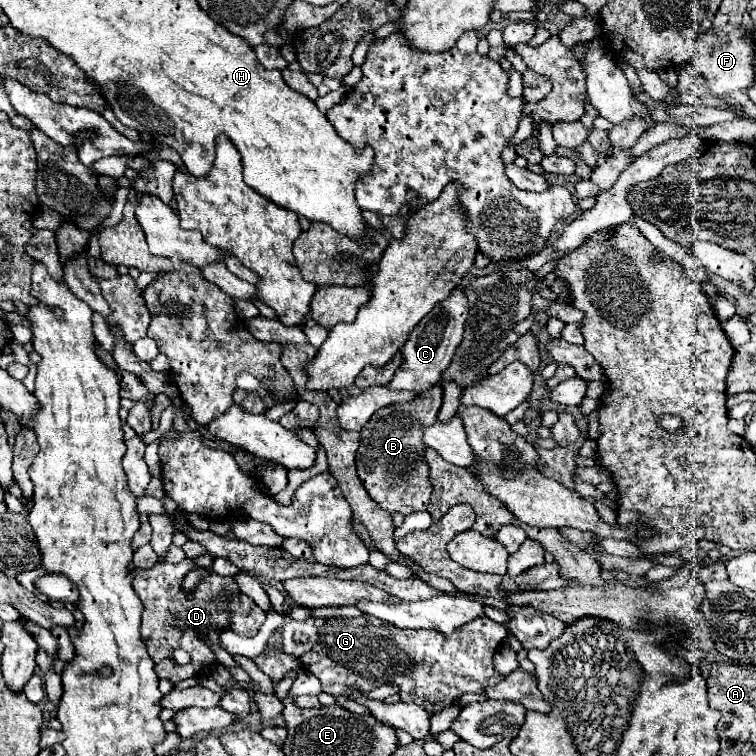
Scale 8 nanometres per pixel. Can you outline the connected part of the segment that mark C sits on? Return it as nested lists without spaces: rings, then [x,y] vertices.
[[[456,286],[450,292],[448,300],[442,300],[440,304],[436,304],[436,308],[428,316],[424,316],[424,320],[420,320],[420,324],[416,324],[416,328],[412,330],[412,336],[406,340],[404,348],[400,348],[402,364],[396,370],[394,378],[390,380],[388,388],[422,392],[422,390],[434,386],[436,382],[440,382],[440,372],[444,372],[444,368],[448,368],[448,364],[452,362],[456,344],[460,344],[460,340],[462,340],[466,320],[468,320],[466,296],[464,296],[462,286]]]

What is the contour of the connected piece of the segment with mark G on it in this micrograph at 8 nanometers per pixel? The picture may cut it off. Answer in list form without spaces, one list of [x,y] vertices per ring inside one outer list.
[[[358,616],[358,618],[326,618],[318,622],[318,644],[302,654],[302,664],[308,668],[320,682],[322,692],[330,696],[350,696],[348,690],[360,688],[364,692],[370,692],[376,686],[382,684],[398,684],[400,686],[400,698],[402,702],[414,702],[422,708],[426,708],[430,714],[440,712],[442,708],[454,704],[462,694],[484,694],[484,688],[498,684],[504,680],[502,674],[494,668],[494,654],[500,648],[502,640],[506,638],[506,630],[502,624],[492,622],[488,616],[478,616],[476,620],[460,626],[456,632],[444,636],[444,632],[438,630],[404,630],[396,628],[394,624],[388,624],[386,620],[374,618],[374,616]]]

